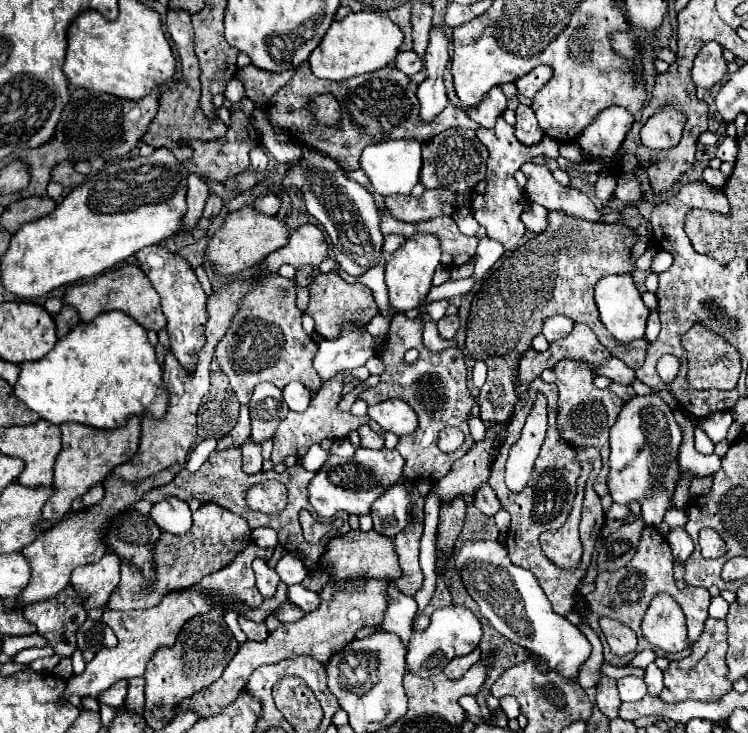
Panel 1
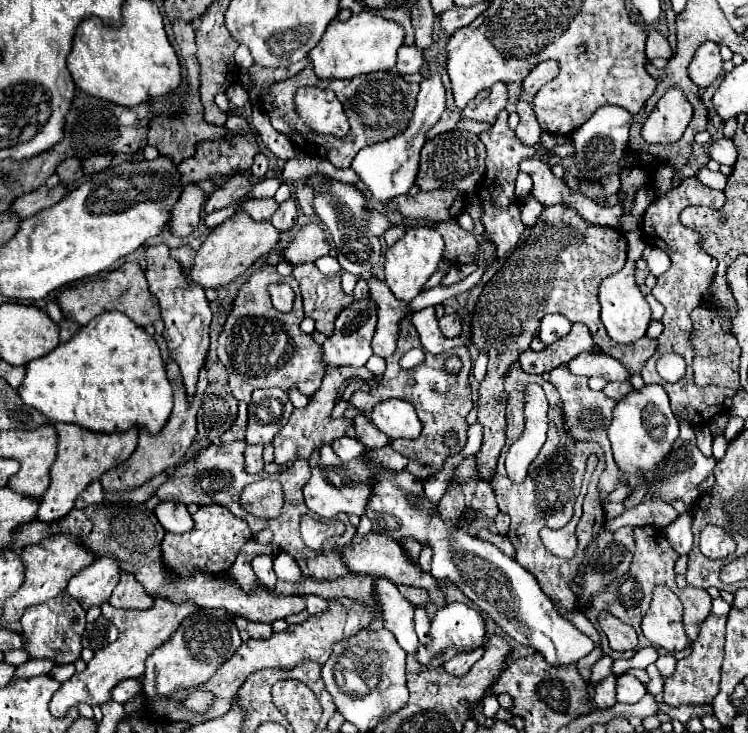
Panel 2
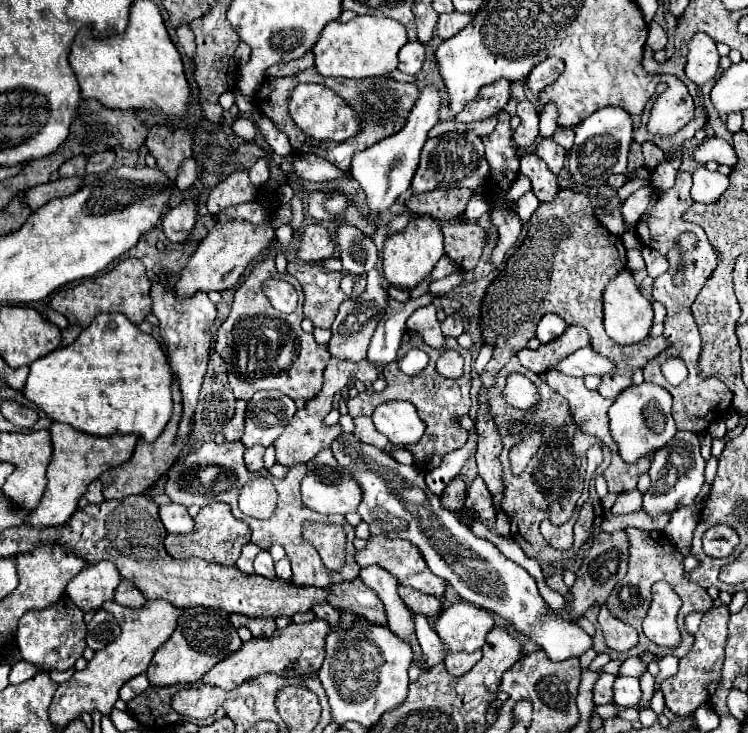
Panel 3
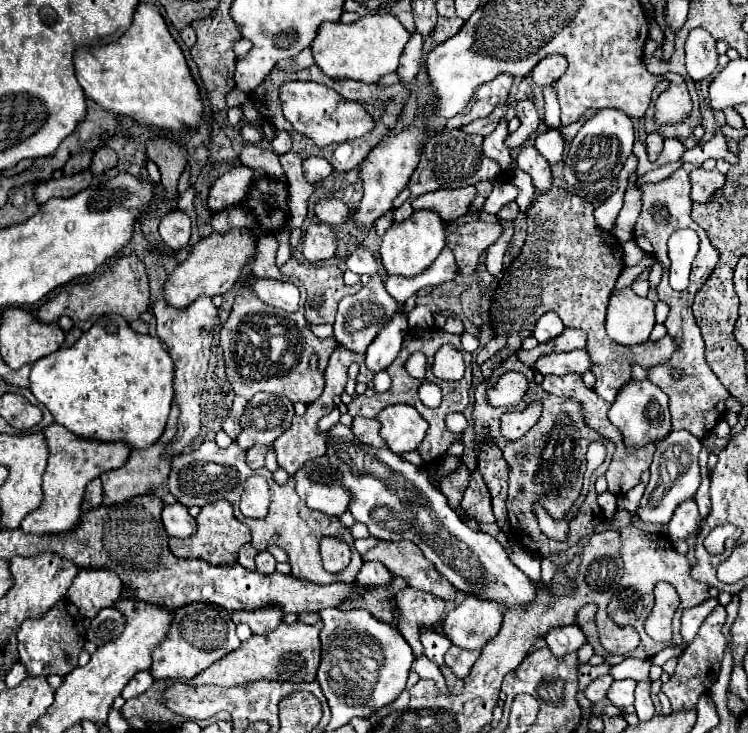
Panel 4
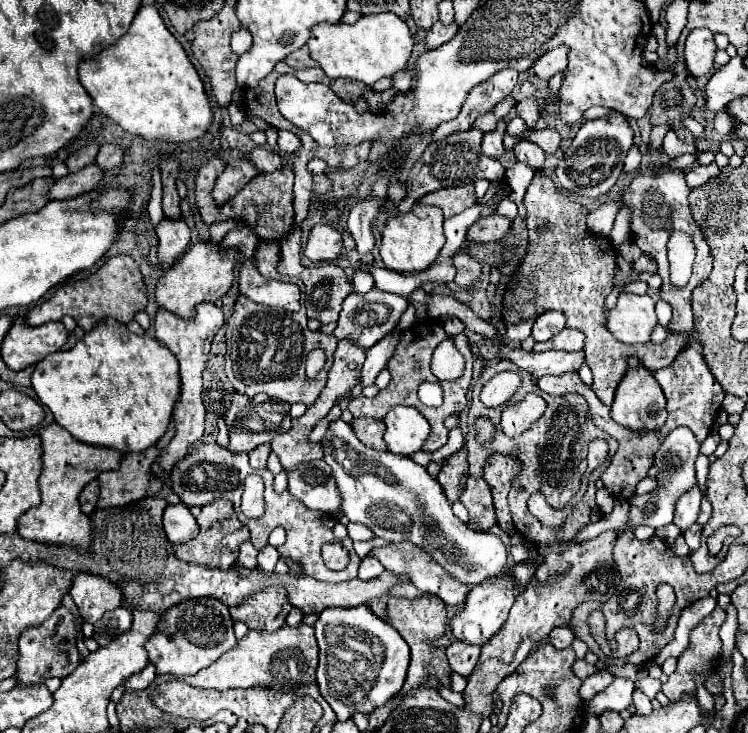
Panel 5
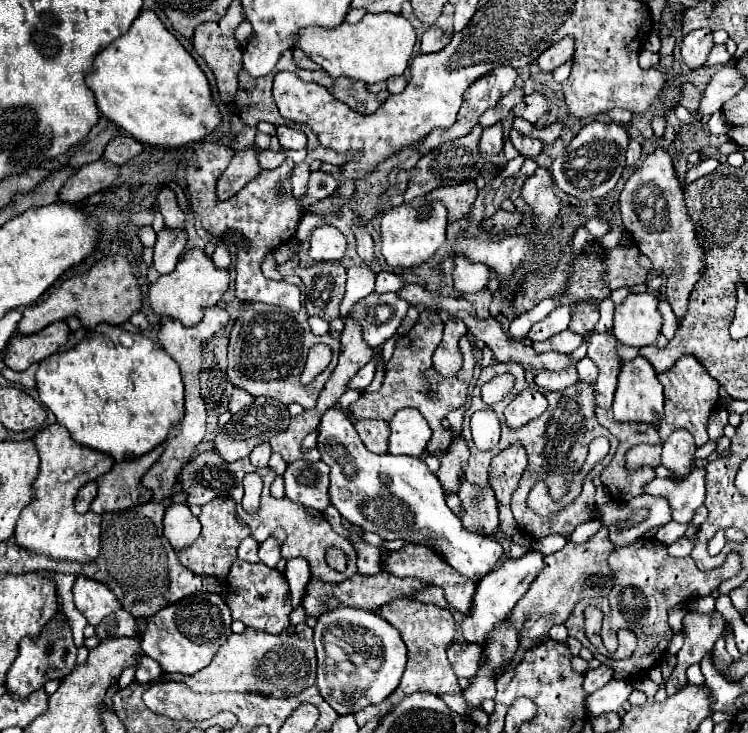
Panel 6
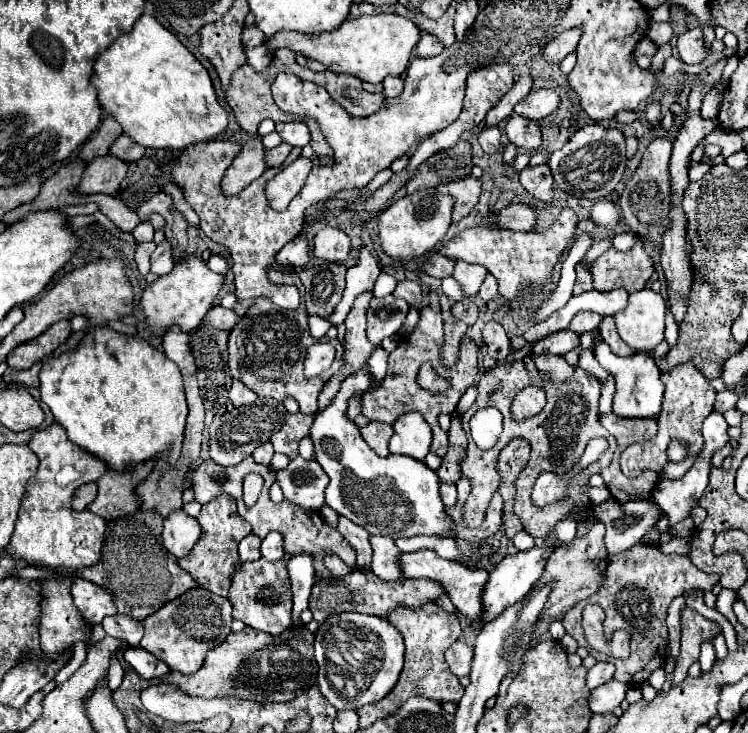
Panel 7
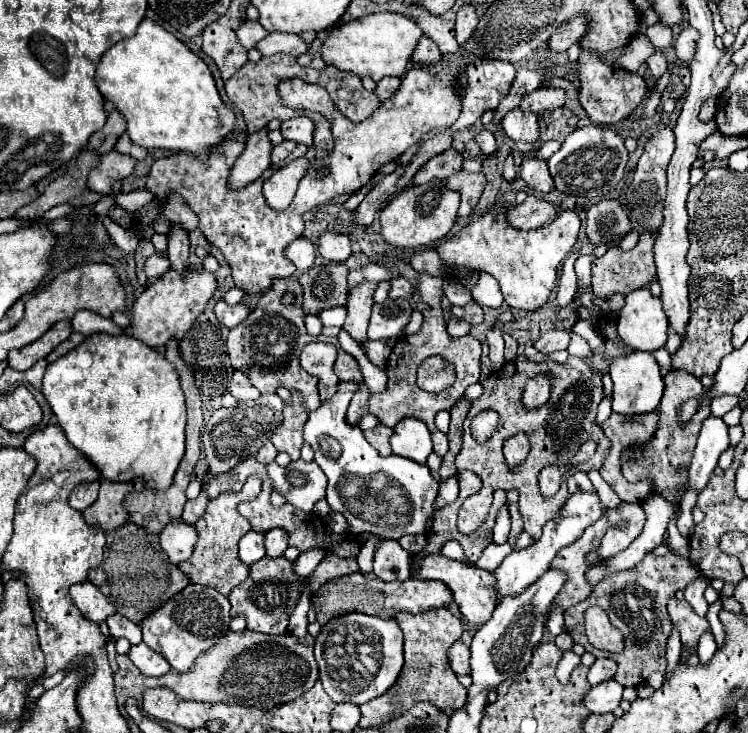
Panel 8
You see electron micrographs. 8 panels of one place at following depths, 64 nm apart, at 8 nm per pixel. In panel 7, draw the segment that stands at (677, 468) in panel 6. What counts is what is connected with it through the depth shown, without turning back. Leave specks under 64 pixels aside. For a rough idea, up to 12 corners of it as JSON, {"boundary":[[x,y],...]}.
{"boundary":[[680,442],[668,446],[670,462],[686,458],[686,448]]}

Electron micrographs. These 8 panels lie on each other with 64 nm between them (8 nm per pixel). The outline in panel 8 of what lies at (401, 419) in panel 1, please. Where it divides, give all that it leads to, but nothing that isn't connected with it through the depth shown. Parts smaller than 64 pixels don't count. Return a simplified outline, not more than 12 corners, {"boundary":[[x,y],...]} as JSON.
{"boundary":[[416,418],[394,426],[390,446],[396,456],[426,464],[430,432]]}

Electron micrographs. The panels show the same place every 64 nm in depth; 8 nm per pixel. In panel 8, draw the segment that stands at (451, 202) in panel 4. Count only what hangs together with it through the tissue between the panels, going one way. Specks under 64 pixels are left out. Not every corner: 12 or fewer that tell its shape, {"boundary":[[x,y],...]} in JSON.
{"boundary":[[456,172],[448,188],[462,194],[458,216],[468,216],[486,186],[482,172]]}

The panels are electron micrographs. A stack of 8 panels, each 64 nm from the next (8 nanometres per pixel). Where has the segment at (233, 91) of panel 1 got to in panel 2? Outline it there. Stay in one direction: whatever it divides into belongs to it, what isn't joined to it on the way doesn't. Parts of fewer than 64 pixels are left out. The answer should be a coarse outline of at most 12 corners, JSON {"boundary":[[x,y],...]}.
{"boundary":[[240,84],[228,88],[228,98],[236,108],[250,104],[250,96]]}

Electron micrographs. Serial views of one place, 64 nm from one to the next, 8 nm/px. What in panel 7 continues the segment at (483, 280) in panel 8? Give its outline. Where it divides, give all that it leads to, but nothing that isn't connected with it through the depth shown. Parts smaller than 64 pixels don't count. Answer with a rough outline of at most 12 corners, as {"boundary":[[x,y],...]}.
{"boundary":[[486,276],[478,296],[492,302],[500,296],[494,276]]}

